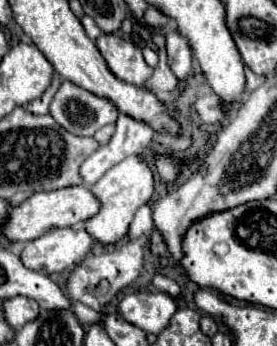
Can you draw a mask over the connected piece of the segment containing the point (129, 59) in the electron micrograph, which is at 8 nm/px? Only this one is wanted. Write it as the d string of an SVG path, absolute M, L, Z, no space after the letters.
M107 33L99 35L95 45L101 51L103 59L107 61L109 71L117 79L133 85L143 85L153 75L153 69L145 63L141 49L131 41Z

